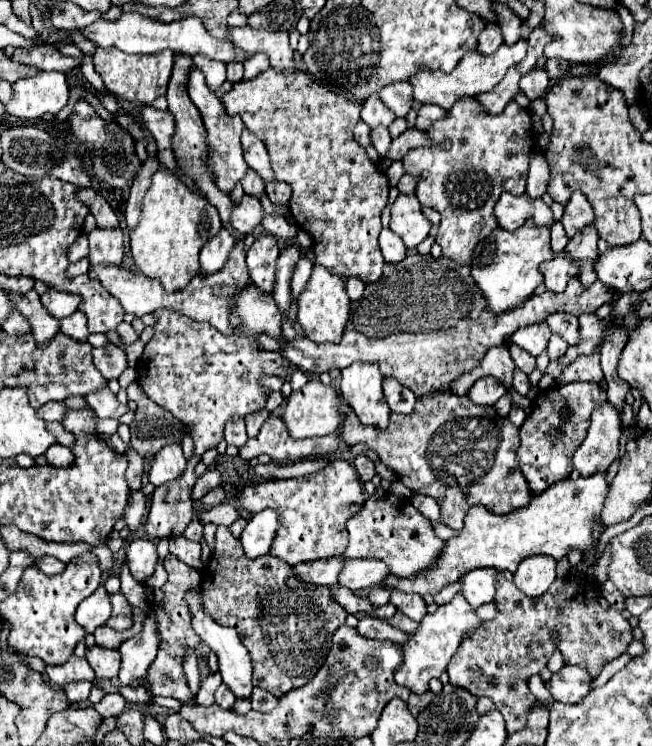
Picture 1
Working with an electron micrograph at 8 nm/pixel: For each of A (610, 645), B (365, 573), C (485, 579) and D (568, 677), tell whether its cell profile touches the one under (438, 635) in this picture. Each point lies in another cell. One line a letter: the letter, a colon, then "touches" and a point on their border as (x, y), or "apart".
A: touches (460, 643)
B: apart
C: touches (467, 601)
D: apart

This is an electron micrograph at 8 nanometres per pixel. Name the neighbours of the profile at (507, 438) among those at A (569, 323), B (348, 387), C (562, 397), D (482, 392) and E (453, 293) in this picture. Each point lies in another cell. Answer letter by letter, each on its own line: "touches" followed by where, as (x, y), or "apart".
A: apart
B: touches (369, 425)
C: touches (519, 464)
D: touches (476, 403)
E: touches (433, 392)

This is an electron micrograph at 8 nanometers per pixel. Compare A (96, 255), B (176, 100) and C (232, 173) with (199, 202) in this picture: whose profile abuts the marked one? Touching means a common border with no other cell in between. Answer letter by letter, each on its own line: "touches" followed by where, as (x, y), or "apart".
A: touches (126, 243)
B: touches (211, 205)
C: apart

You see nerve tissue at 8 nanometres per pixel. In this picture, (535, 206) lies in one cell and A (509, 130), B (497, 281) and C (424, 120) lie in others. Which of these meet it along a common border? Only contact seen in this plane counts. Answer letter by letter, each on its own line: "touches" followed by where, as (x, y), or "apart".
A: touches (498, 199)
B: touches (523, 224)
C: apart

